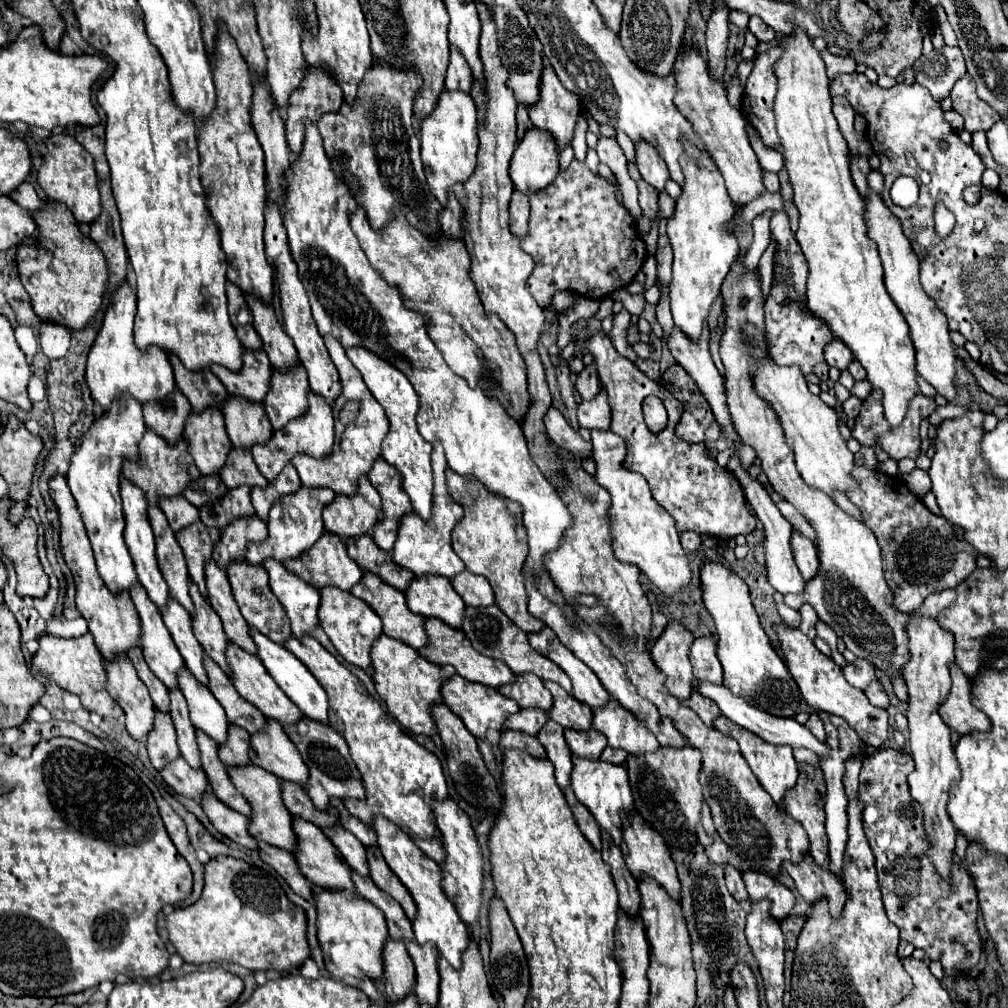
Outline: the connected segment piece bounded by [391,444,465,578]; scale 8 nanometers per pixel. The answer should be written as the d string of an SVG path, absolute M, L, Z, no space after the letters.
M433 444L431 464L433 464L433 520L421 520L421 516L417 516L415 512L405 514L399 522L399 532L397 532L397 540L393 544L391 556L399 566L409 568L415 576L441 574L451 578L465 568L461 558L451 548L451 530L461 520L463 508L449 496L449 490L445 484L447 460L445 460L445 454L441 452L441 444Z

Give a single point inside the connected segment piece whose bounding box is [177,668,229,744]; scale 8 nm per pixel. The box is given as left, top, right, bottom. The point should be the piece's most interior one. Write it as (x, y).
(206, 713)

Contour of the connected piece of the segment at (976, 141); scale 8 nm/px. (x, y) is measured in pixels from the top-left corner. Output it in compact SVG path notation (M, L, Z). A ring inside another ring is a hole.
M975 132L973 134L973 150L981 156L981 160L985 162L985 166L987 168L991 168L991 170L995 170L995 172L1003 172L1005 168L1001 168L1001 166L997 166L997 162L993 160L993 156L991 156L991 152L989 152L989 148L987 148L987 138L985 138L985 132Z

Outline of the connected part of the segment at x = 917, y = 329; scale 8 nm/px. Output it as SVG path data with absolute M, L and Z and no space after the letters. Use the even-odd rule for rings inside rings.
M869 190L869 196L865 196L865 224L867 224L867 236L877 244L879 256L885 268L885 286L891 294L893 302L905 316L909 324L909 336L915 346L915 360L917 360L917 372L937 390L937 394L951 400L955 396L955 350L953 342L949 338L949 326L945 314L937 310L933 300L925 294L919 282L919 258L913 252L907 236L903 234L901 222L893 212L883 204L881 196Z

